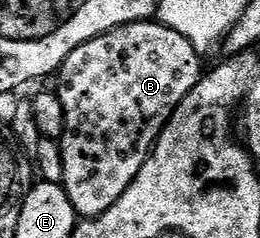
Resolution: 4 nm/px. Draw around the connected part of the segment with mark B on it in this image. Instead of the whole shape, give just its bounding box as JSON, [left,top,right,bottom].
[57,20,205,219]

